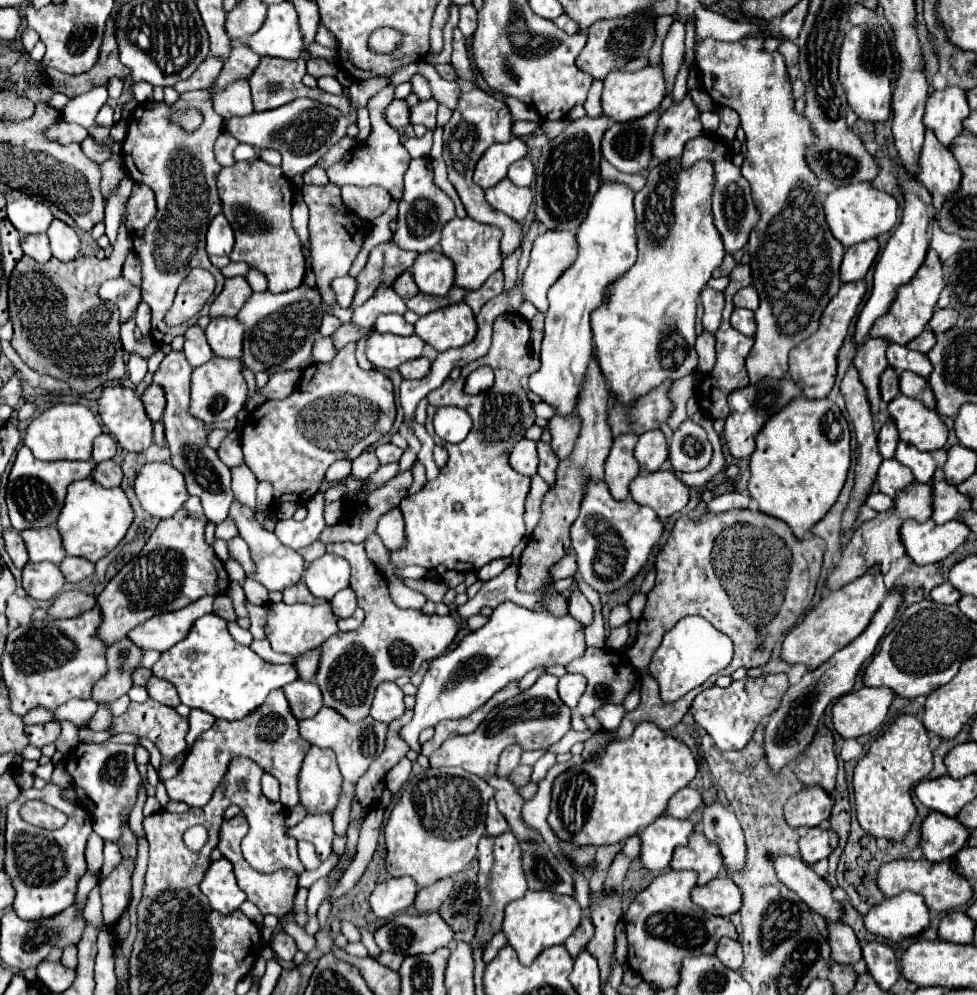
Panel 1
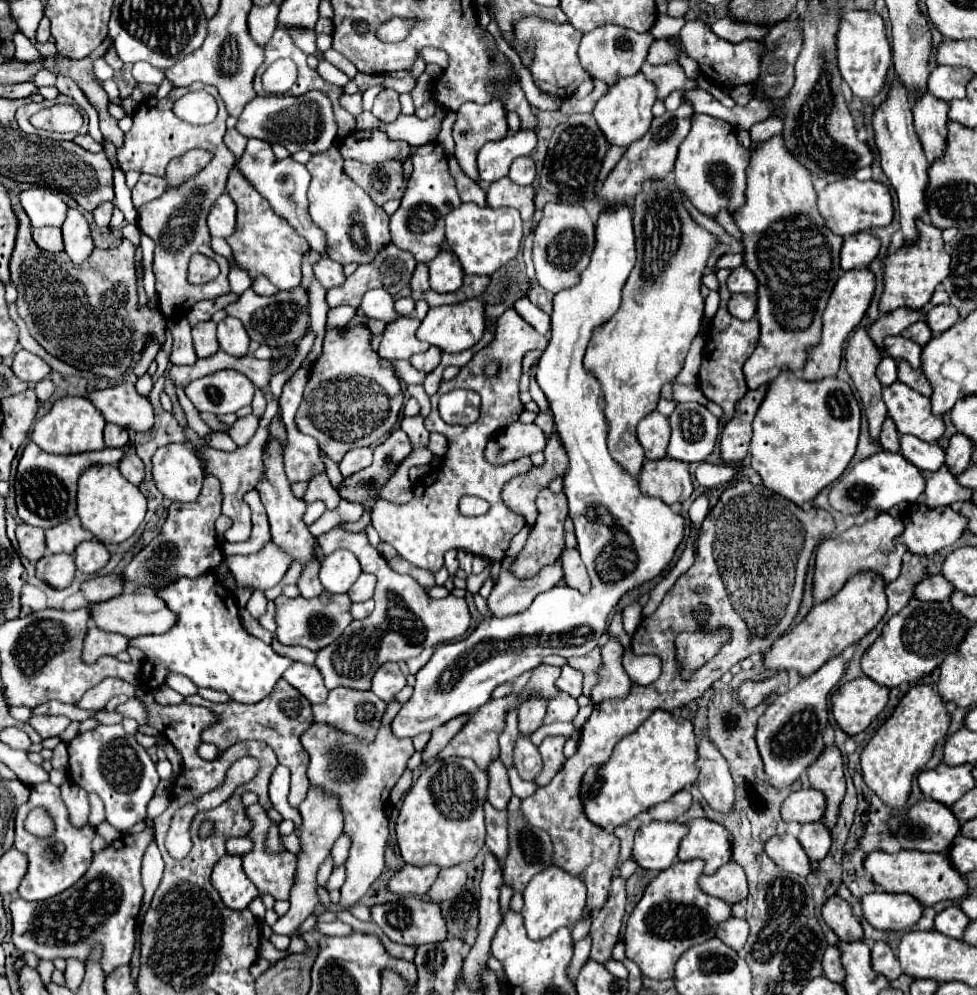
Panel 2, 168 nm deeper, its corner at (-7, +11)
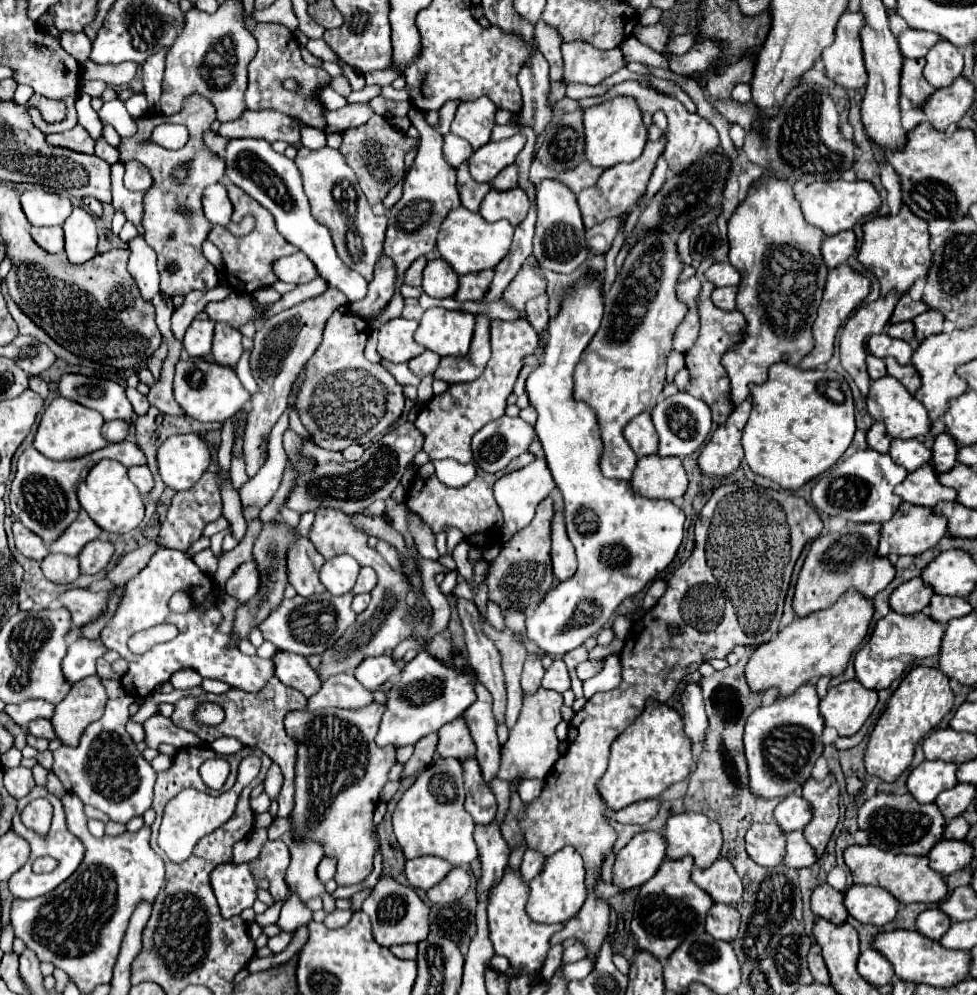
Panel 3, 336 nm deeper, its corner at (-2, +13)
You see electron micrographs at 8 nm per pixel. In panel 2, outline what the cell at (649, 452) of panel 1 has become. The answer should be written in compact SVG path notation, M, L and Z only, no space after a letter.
M659 411L649 413L637 427L639 443L645 449L647 459L663 459L667 457L667 445L669 445L669 421Z

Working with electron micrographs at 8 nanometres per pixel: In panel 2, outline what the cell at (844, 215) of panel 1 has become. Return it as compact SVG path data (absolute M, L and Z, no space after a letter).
M851 177L851 179L829 183L823 191L819 191L817 203L819 203L819 211L823 213L823 219L827 221L827 227L843 237L869 231L879 225L889 225L893 221L893 199L889 187L877 181L859 181Z

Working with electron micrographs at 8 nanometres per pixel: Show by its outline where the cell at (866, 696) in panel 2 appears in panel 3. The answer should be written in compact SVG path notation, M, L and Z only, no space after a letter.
M846 681L828 689L828 695L820 701L820 713L828 727L834 727L840 737L850 737L860 731L878 703L874 689L862 687L862 683Z

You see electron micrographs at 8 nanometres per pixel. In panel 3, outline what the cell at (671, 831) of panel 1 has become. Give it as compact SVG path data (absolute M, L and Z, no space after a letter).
M642 831L620 853L612 869L612 885L620 891L630 891L646 883L658 871L666 857L666 841L662 833Z

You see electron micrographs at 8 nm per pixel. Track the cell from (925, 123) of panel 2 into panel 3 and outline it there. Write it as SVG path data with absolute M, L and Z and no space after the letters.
M906 59L900 79L900 109L920 109L922 103L934 93L934 87L922 75L926 59Z

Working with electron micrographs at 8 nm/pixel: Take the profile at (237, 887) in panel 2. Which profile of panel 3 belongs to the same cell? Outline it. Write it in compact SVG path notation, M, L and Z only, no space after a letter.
M226 863L222 867L216 867L210 879L220 905L220 913L226 919L240 915L256 901L256 883L246 863Z

